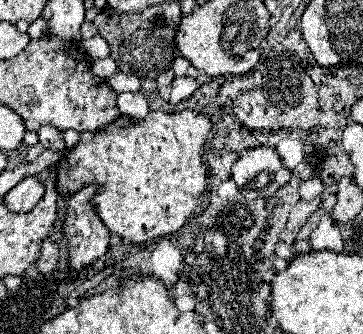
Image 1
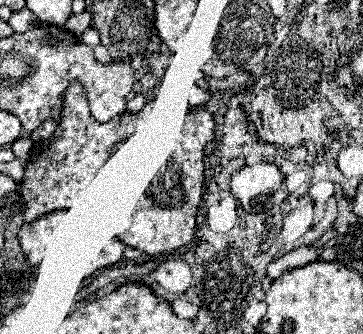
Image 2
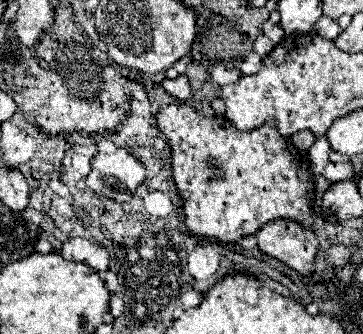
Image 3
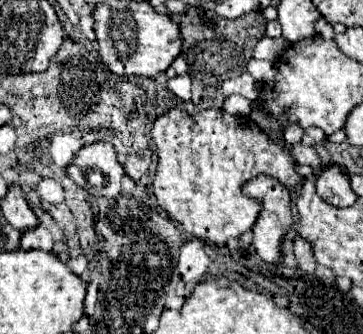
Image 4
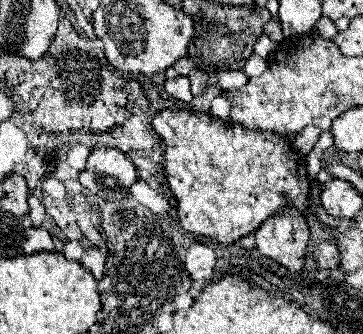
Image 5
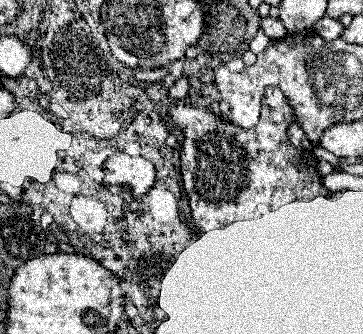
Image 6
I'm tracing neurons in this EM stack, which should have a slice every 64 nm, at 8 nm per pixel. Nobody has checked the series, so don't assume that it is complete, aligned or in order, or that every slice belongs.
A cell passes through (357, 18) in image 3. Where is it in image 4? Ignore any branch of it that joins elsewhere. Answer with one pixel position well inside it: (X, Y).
(353, 43)

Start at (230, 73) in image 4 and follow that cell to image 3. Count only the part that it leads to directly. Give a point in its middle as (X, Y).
(226, 28)

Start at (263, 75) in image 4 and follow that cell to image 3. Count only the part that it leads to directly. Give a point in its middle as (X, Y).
(252, 65)

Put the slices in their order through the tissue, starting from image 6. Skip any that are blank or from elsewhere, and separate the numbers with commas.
6, 2, 3, 5, 1, 4

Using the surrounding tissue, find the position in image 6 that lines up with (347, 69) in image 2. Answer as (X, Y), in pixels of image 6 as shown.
(28, 61)

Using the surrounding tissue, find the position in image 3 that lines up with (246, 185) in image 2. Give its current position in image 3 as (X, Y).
(135, 173)

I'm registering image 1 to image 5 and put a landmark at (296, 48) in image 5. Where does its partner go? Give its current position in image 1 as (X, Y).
(66, 48)

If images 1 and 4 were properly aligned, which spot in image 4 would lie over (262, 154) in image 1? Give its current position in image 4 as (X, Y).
(100, 154)

